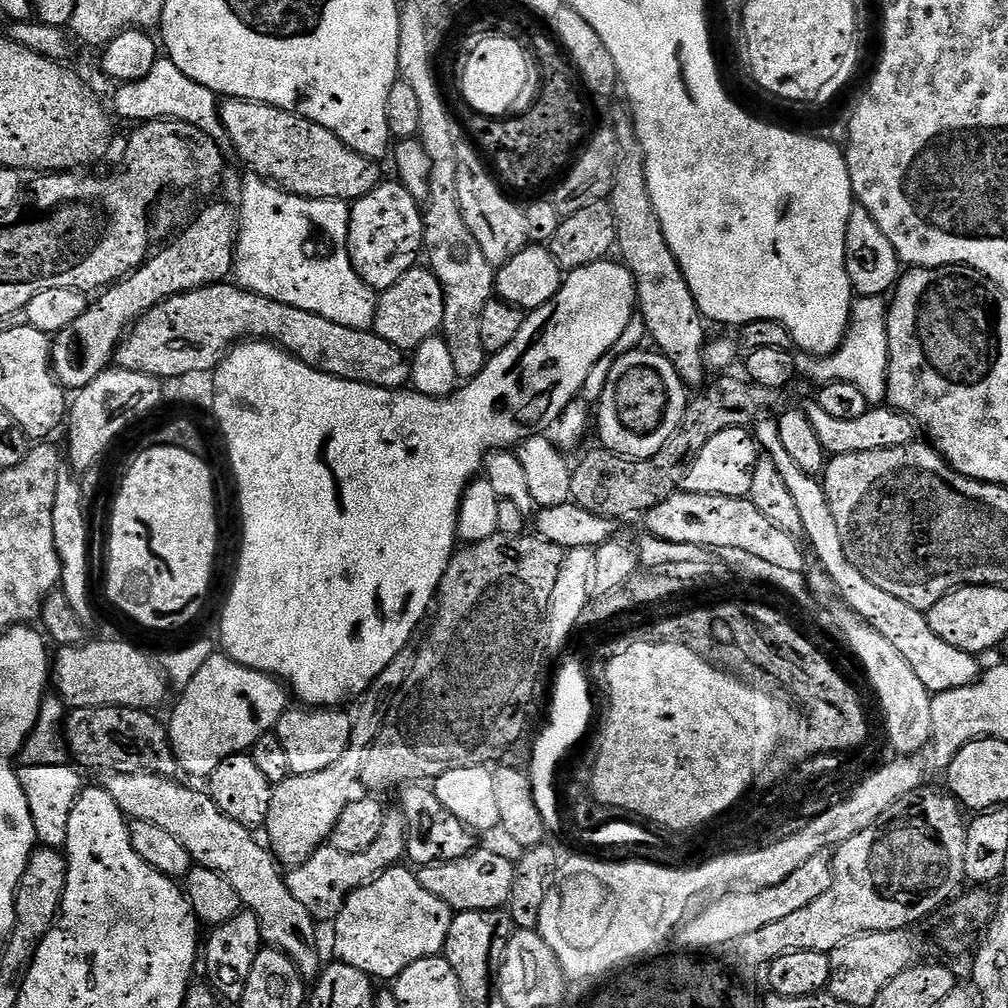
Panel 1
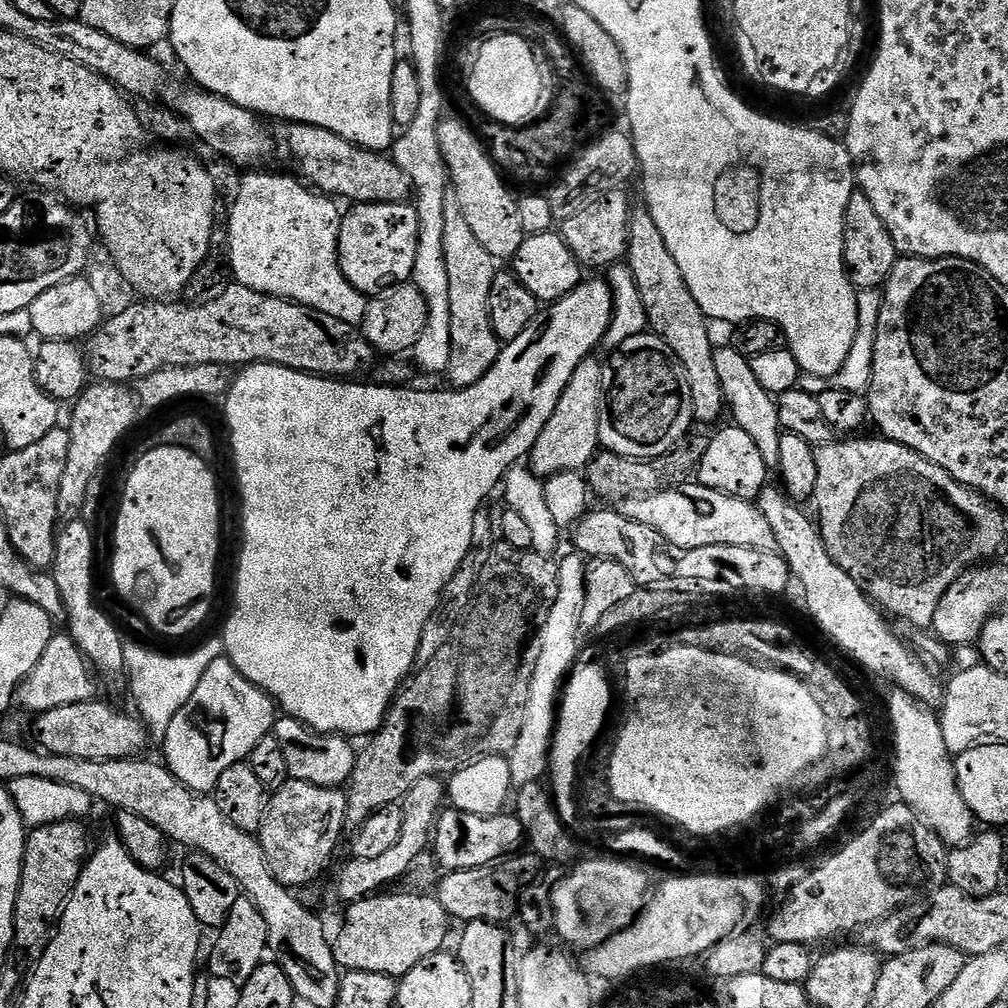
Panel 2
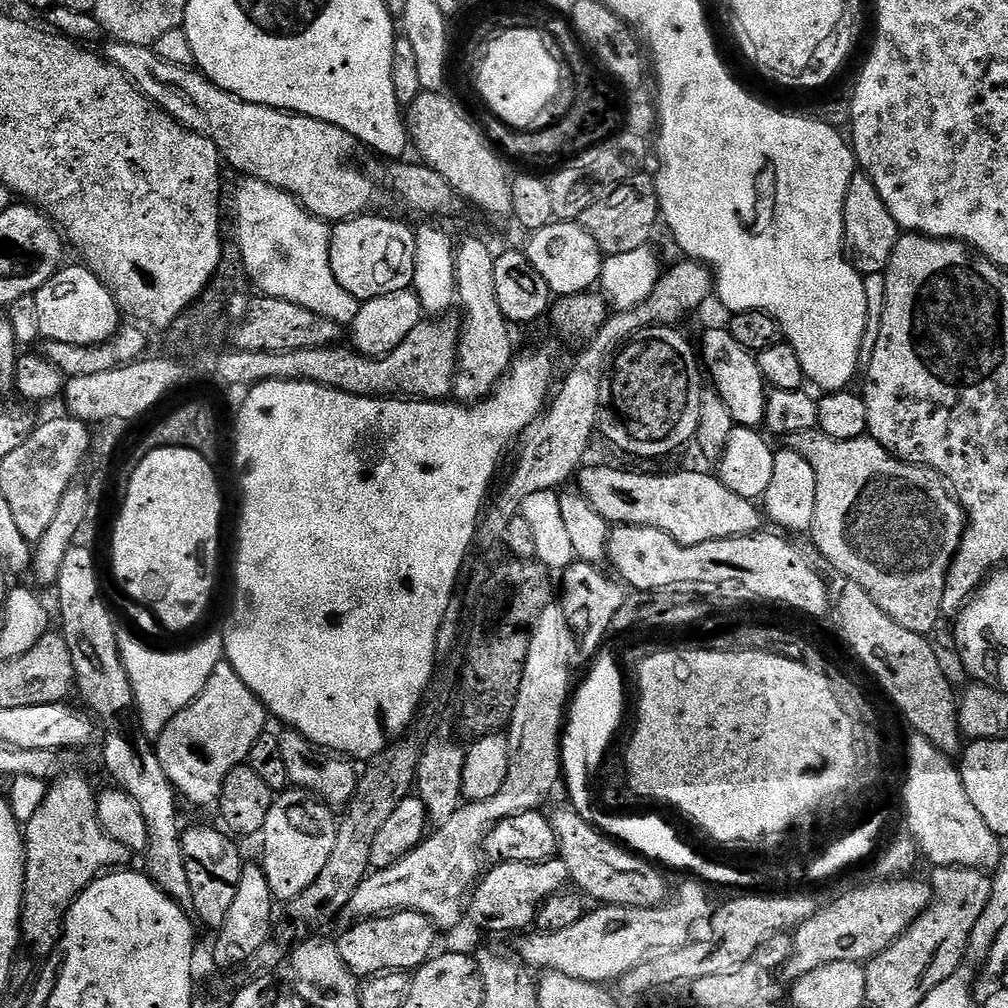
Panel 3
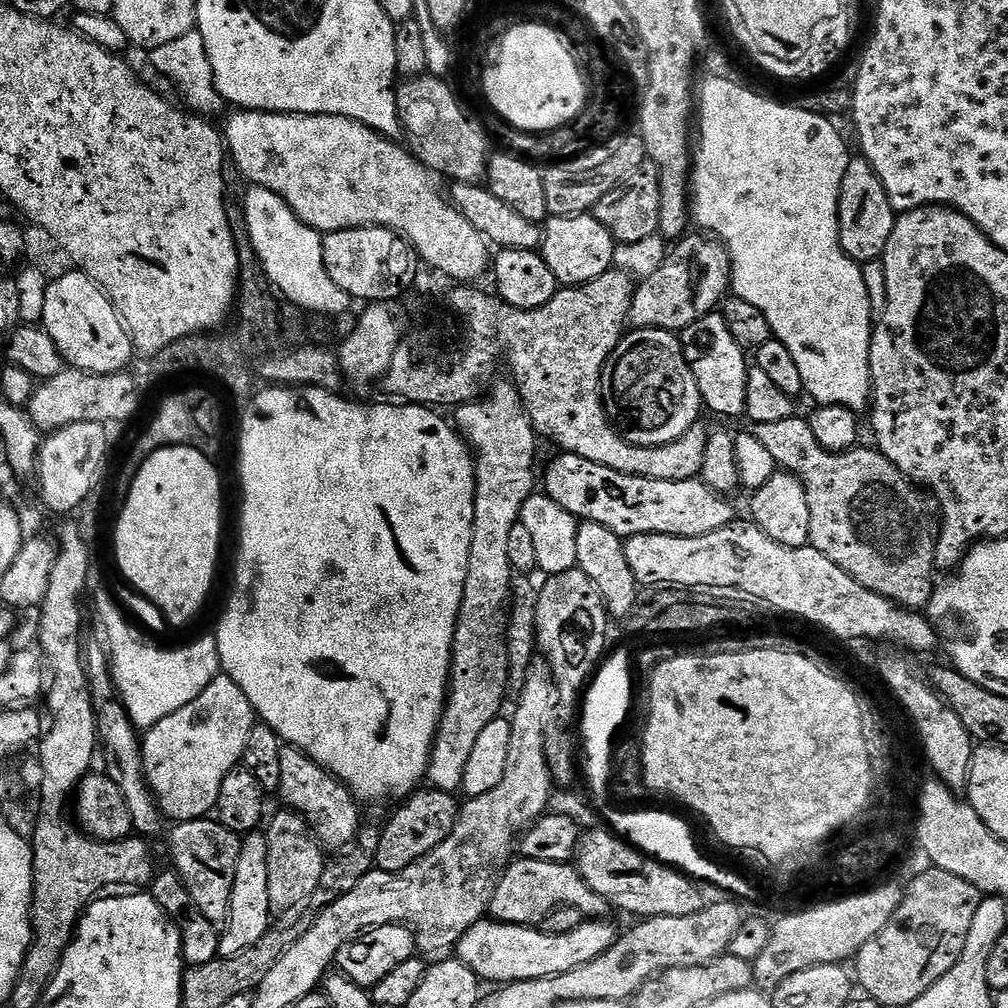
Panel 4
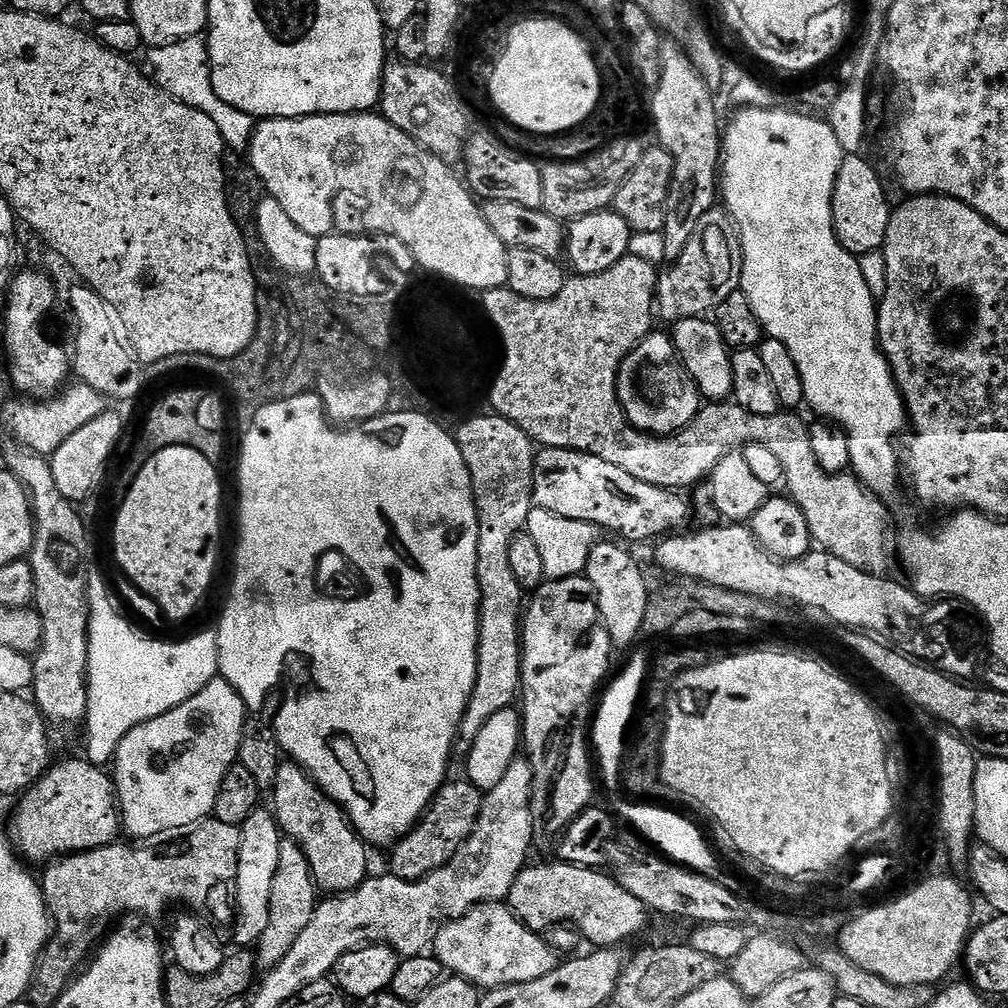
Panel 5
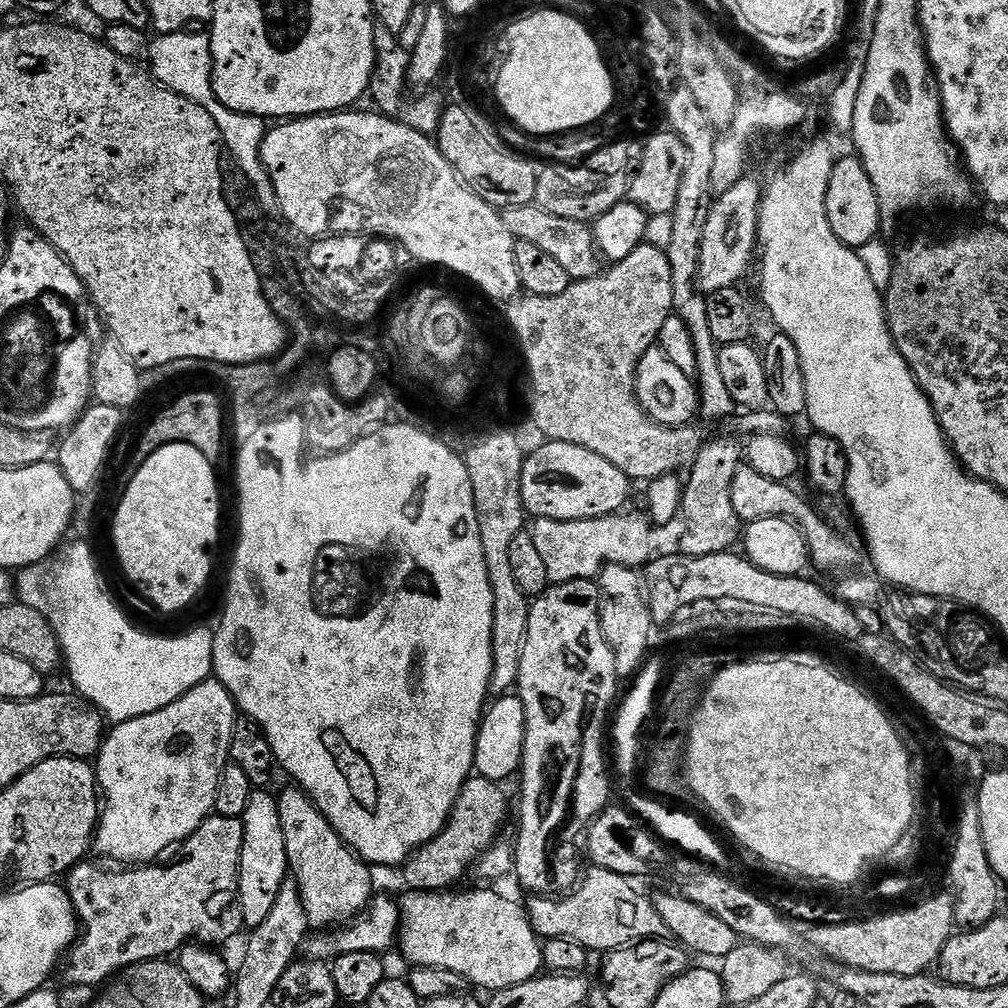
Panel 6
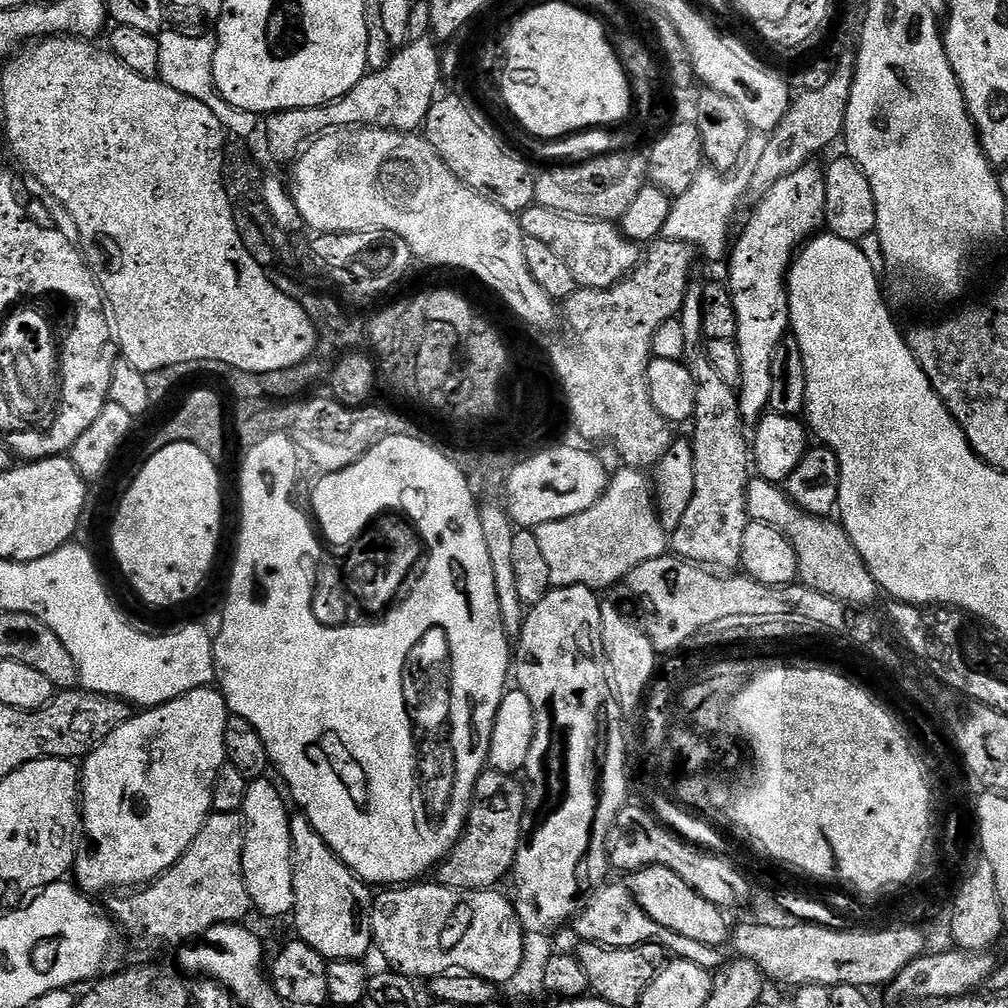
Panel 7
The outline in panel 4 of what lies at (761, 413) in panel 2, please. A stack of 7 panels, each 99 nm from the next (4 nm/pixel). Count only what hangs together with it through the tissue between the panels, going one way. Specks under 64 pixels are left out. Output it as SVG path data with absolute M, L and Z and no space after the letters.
M711 314L698 318L688 328L679 333L680 345L684 347L686 362L698 382L703 407L716 416L745 415L746 378L750 367L749 357L743 348L734 342L730 330L726 330L723 315Z

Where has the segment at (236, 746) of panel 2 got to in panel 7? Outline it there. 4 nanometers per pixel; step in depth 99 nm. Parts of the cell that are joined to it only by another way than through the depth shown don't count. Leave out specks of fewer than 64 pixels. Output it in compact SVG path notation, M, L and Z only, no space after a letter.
M215 687L195 688L186 694L182 694L178 698L174 698L165 704L159 704L156 708L149 708L141 711L139 714L133 715L122 726L118 726L118 730L114 730L114 734L110 734L96 748L88 753L82 764L82 844L77 847L76 862L74 865L74 880L77 885L85 893L104 892L107 888L120 888L116 890L132 890L137 886L151 884L153 880L166 870L170 870L170 866L174 866L174 862L178 862L178 858L182 858L182 854L186 854L186 850L194 842L194 838L198 834L198 830L202 830L202 826L207 822L212 812L212 791L214 790L214 778L218 778L218 770L226 762L224 754L224 735L226 734L226 722L230 713L228 703L224 701L224 696Z

